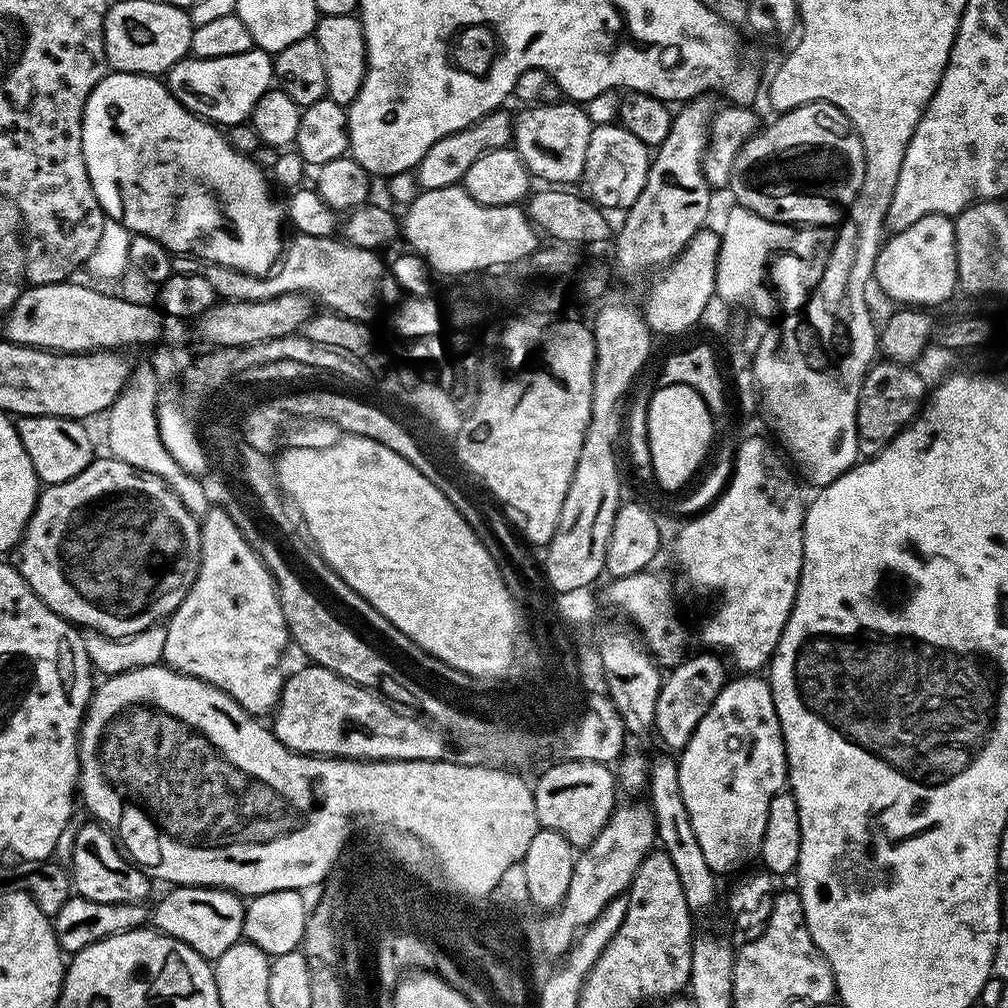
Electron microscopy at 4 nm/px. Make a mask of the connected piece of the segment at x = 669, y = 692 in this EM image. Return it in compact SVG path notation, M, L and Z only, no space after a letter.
M700 650L700 653L689 655L663 677L658 702L656 703L655 735L665 744L665 749L679 750L684 748L694 734L698 722L710 710L714 698L722 694L725 684L730 679L729 665L723 655L712 650Z

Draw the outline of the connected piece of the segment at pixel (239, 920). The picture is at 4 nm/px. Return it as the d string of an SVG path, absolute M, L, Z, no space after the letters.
M172 886L150 912L150 924L158 932L178 938L186 942L203 956L205 960L214 962L230 946L239 944L244 935L245 901L236 893L225 888L199 888L198 886Z

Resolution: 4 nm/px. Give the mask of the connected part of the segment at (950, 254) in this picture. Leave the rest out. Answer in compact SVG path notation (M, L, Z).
M935 212L926 218L918 218L914 226L889 235L885 239L876 259L875 287L880 287L900 306L928 306L924 304L944 304L958 292L958 265L956 263L956 226L953 217L941 216Z

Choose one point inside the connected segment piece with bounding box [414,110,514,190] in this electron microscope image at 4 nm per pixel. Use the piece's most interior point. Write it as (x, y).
(446, 160)

